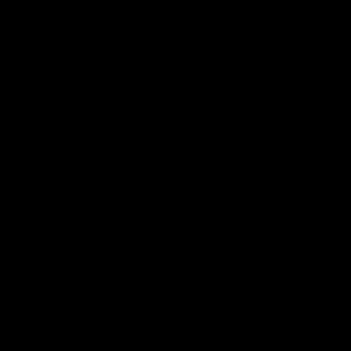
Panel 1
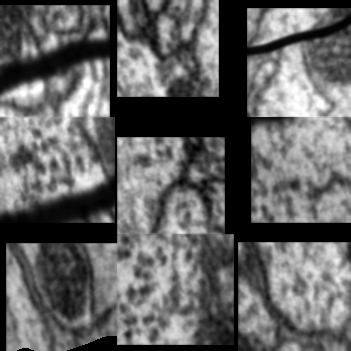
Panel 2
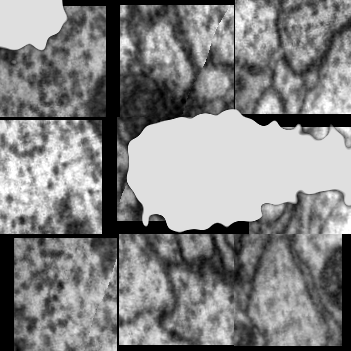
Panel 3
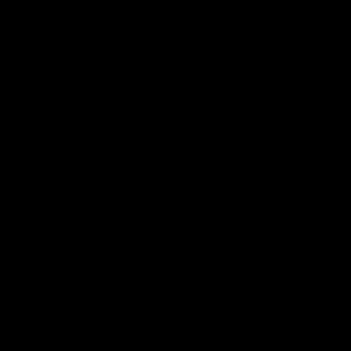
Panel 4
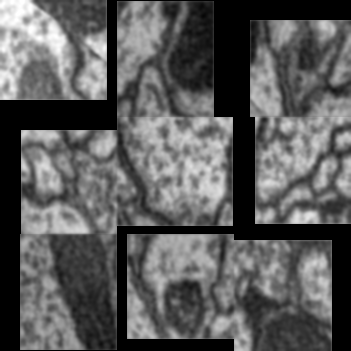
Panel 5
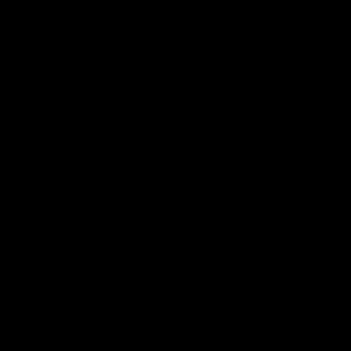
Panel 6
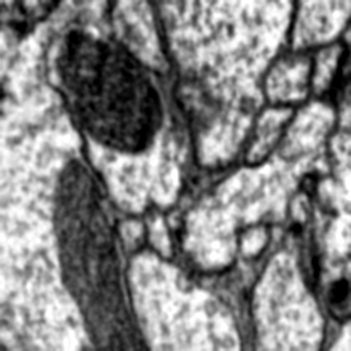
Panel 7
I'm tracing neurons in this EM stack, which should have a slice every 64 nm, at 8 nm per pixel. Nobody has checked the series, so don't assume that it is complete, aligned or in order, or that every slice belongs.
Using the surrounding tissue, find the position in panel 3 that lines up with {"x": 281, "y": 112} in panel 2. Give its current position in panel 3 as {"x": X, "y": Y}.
{"x": 320, "y": 238}

